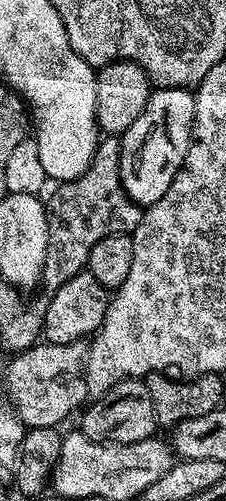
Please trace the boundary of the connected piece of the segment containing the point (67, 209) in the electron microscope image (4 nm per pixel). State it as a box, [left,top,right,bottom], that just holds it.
[43,136,144,291]

